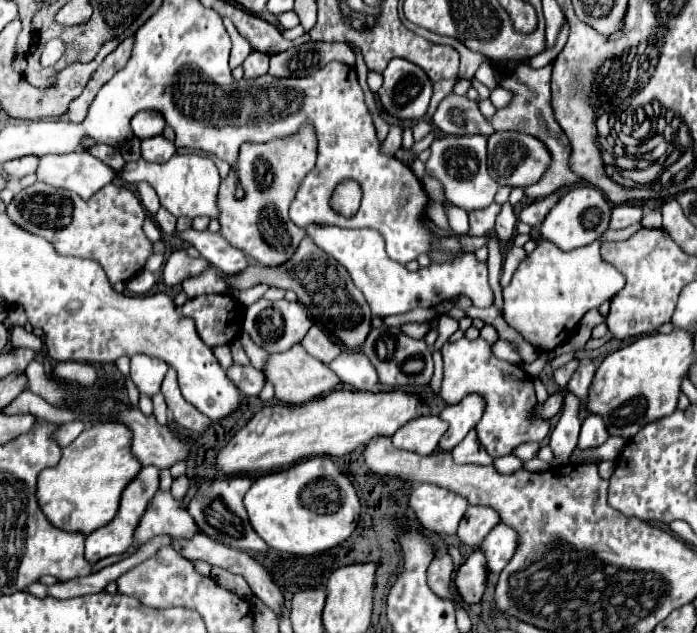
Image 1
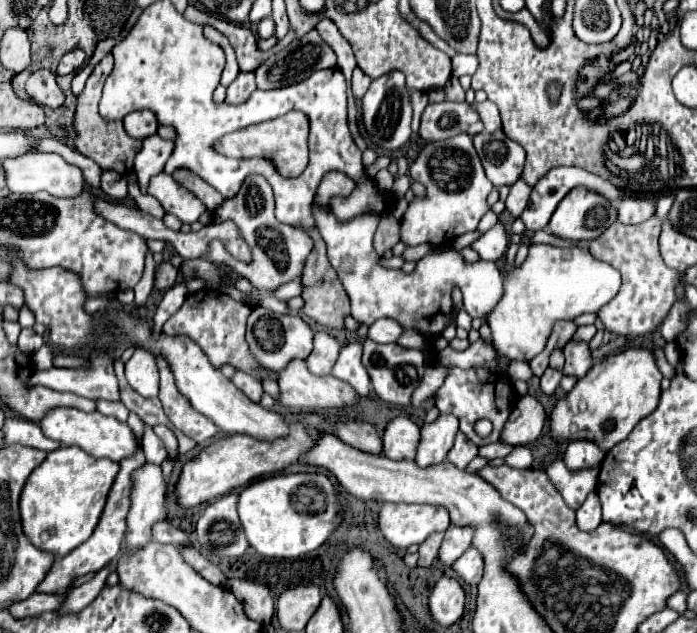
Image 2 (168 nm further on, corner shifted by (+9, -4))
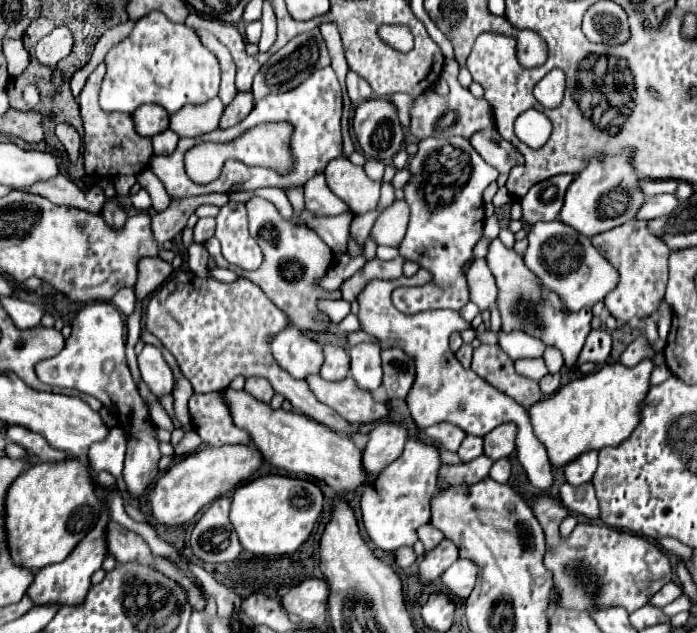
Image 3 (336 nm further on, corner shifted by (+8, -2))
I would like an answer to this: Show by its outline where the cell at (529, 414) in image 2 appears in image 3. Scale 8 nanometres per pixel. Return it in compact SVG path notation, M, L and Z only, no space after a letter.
M503 423L495 427L491 433L487 433L485 439L485 455L491 459L507 457L515 451L515 439L517 439L517 425L515 423Z

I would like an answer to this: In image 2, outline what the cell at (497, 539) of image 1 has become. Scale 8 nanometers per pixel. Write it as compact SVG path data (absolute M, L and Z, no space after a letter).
M468 549L460 559L454 561L452 571L458 579L462 579L466 585L474 585L482 579L482 571L484 571L484 561L482 555L476 549Z

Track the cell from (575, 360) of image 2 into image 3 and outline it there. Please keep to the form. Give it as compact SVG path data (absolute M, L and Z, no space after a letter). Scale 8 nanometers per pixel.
M493 239L489 245L487 263L489 263L491 273L497 279L497 287L499 287L497 307L501 311L503 325L515 325L513 329L531 333L533 337L543 339L545 345L555 345L563 353L565 367L571 369L591 331L591 311L581 309L579 313L571 313L571 311L563 309L559 297L555 297L555 293L543 289L539 279L523 265L523 257L517 255L515 251L505 249L505 245L499 239Z

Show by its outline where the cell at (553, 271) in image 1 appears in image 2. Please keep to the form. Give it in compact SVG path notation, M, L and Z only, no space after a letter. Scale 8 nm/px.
M530 245L522 267L514 267L504 279L504 297L488 315L494 349L510 361L530 361L546 347L546 339L556 321L576 319L582 313L596 313L618 289L618 271L594 259L586 249L576 245Z

